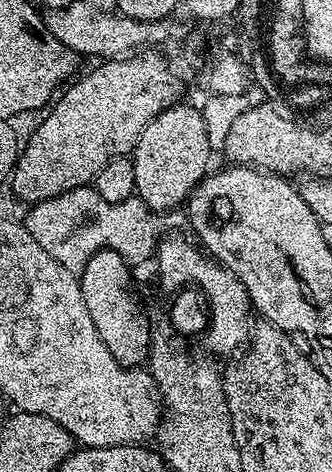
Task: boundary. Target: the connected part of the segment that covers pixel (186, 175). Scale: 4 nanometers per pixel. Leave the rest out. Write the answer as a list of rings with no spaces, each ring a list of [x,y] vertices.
[[[176,103],[165,110],[145,131],[135,145],[135,193],[152,211],[175,209],[184,204],[195,192],[196,185],[208,176],[207,160],[213,156],[209,139],[205,135],[203,114],[191,105]]]

